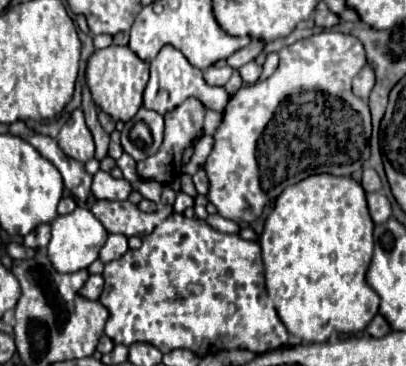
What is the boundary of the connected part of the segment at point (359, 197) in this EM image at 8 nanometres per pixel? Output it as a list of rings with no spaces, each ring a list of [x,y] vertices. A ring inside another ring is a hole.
[[[308,176],[306,180],[292,184],[278,196],[258,242],[262,248],[266,290],[288,334],[298,336],[308,344],[320,344],[326,342],[334,332],[362,332],[378,314],[380,296],[366,282],[366,270],[372,260],[374,248],[372,228],[374,222],[368,214],[364,188],[348,176]]]

